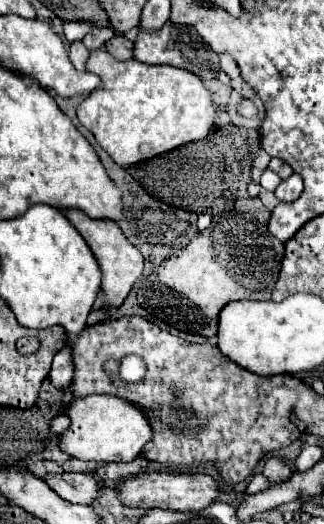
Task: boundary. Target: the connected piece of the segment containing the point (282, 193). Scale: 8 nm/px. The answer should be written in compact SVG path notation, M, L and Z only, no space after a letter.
M292 174L290 178L284 178L278 184L278 188L274 190L274 194L282 202L292 202L292 200L296 200L302 194L302 188L304 188L302 186L302 178L298 174Z

